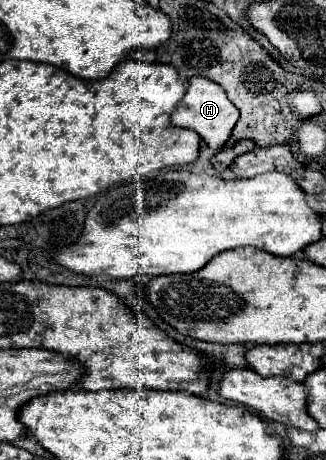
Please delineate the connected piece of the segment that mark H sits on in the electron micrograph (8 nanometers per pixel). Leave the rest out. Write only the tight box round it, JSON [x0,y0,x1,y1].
[172,77,240,151]

